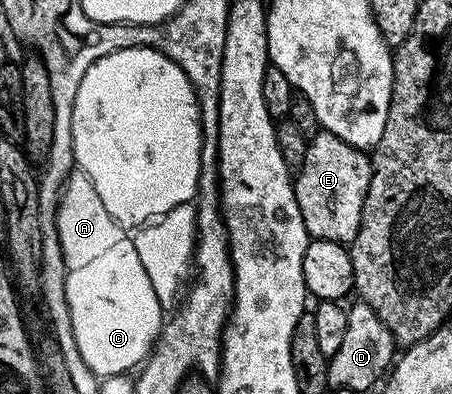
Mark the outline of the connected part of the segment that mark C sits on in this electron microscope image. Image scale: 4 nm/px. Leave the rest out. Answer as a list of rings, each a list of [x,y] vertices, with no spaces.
[[[118,243],[89,264],[65,274],[71,327],[83,362],[97,378],[131,372],[150,354],[163,327],[158,324],[158,295],[130,243]]]

